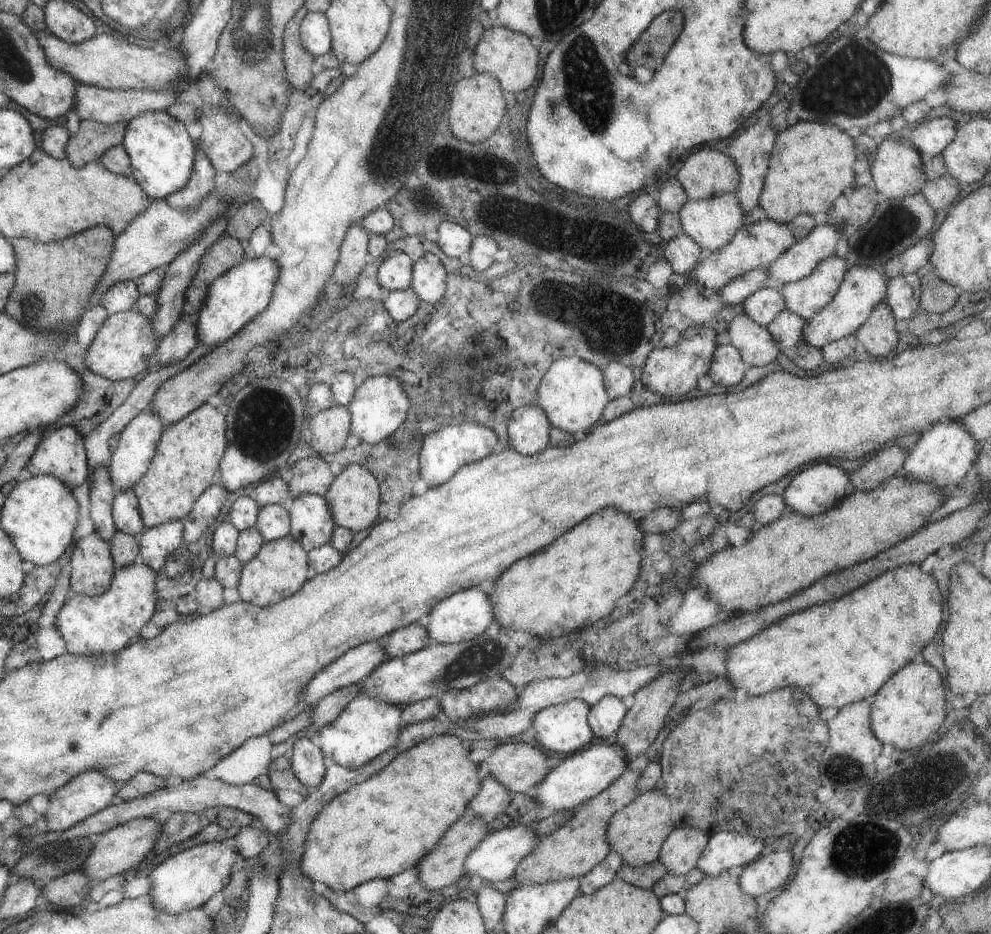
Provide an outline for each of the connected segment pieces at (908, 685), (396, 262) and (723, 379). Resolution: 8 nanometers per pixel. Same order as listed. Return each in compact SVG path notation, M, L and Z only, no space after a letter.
M909 662L892 674L871 697L870 730L881 744L911 750L934 737L945 718L945 692L936 668L925 662Z
M404 252L386 256L377 268L377 284L389 291L409 287L412 264L412 260Z
M731 344L717 345L711 356L711 364L707 376L713 384L721 384L725 388L735 386L743 378L750 366L741 360L740 354Z

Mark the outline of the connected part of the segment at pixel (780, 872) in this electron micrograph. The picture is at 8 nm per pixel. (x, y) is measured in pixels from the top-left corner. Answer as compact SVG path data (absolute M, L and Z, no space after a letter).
M787 849L774 850L747 863L736 879L743 894L757 898L777 886L786 884L792 868L792 852Z

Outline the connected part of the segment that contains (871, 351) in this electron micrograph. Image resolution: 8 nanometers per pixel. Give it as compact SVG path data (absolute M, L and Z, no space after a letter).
M883 300L871 308L869 316L855 330L854 337L863 344L864 352L870 359L885 359L892 355L898 340L893 326L891 309Z

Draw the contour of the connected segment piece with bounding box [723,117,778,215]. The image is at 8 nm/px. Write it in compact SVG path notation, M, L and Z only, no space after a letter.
M768 117L765 120L761 120L761 122L765 122L765 126L761 126L757 122L757 124L749 126L747 130L744 129L736 134L735 138L731 138L727 146L725 146L725 150L723 150L723 154L726 154L733 160L733 164L735 164L738 172L739 184L737 184L734 192L743 215L746 215L758 205L758 196L768 168L769 152L771 152L771 147L778 133L768 124L767 119Z

